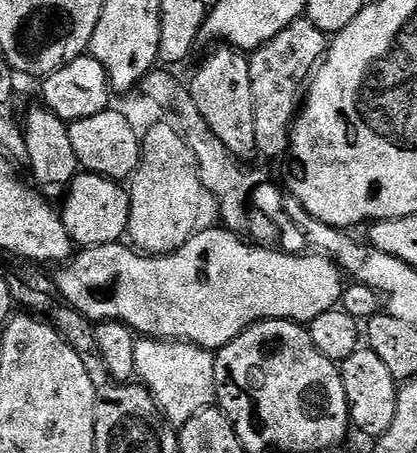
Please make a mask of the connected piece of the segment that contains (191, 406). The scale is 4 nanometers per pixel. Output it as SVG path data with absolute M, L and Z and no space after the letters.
M146 336L136 341L136 378L154 397L154 402L162 411L162 417L171 426L180 428L215 401L214 359L215 355L211 351L201 350L190 342L163 342Z

